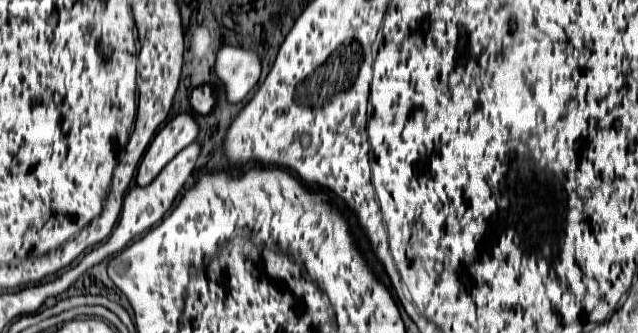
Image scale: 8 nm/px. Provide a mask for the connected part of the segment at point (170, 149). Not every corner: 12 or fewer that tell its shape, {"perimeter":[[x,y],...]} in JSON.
{"perimeter":[[190,112],[170,120],[148,146],[136,184],[148,186],[198,138]]}

